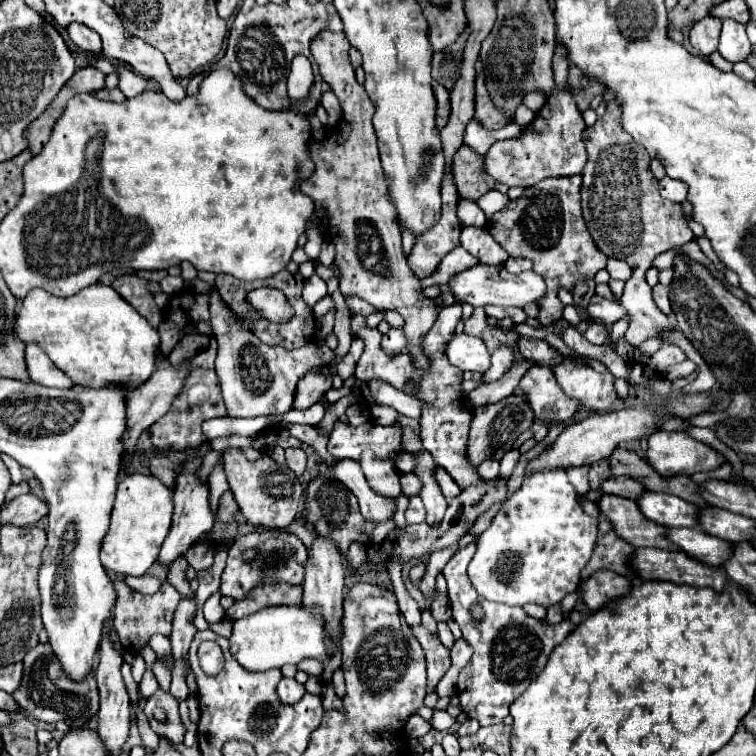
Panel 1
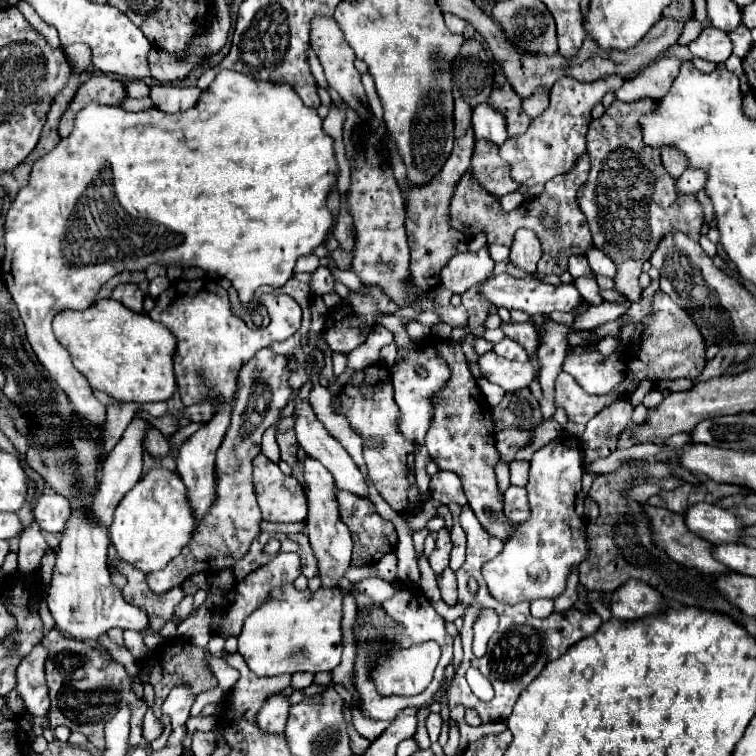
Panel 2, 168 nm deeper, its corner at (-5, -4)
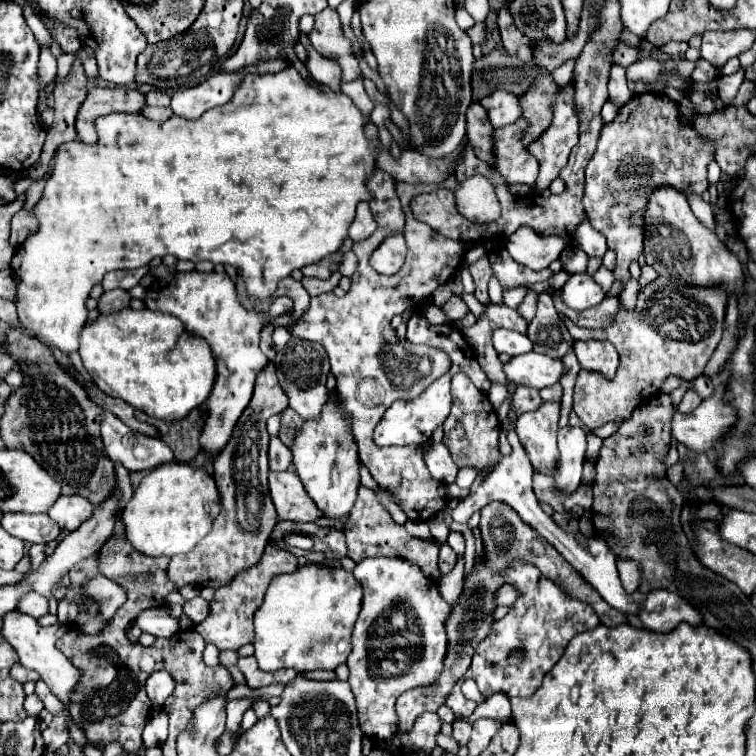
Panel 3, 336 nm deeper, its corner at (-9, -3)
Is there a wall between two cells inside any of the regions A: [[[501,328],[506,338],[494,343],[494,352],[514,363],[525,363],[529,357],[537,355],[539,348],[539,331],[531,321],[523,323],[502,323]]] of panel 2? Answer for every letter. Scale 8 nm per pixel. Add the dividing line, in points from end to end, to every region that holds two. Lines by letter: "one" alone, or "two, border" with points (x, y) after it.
A: two, border (506, 337), (517, 341), (529, 356)

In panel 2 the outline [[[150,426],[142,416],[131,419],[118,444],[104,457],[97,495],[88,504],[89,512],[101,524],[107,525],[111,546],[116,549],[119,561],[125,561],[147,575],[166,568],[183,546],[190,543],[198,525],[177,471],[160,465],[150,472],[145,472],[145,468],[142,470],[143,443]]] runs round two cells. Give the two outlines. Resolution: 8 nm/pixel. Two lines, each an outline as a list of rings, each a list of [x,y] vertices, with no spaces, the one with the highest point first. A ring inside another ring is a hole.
[[[134,416],[118,444],[103,459],[97,495],[94,495],[93,500],[90,500],[88,509],[98,521],[101,521],[101,524],[107,525],[107,527],[113,522],[113,515],[119,502],[144,476],[145,468],[142,470],[142,456],[145,457],[143,443],[150,426],[148,420],[144,420],[142,416]]]
[[[156,466],[158,468],[152,468],[150,472],[146,470],[141,480],[125,494],[108,527],[111,546],[116,549],[119,561],[125,561],[147,575],[166,568],[183,546],[190,543],[198,525],[180,475],[164,466]]]

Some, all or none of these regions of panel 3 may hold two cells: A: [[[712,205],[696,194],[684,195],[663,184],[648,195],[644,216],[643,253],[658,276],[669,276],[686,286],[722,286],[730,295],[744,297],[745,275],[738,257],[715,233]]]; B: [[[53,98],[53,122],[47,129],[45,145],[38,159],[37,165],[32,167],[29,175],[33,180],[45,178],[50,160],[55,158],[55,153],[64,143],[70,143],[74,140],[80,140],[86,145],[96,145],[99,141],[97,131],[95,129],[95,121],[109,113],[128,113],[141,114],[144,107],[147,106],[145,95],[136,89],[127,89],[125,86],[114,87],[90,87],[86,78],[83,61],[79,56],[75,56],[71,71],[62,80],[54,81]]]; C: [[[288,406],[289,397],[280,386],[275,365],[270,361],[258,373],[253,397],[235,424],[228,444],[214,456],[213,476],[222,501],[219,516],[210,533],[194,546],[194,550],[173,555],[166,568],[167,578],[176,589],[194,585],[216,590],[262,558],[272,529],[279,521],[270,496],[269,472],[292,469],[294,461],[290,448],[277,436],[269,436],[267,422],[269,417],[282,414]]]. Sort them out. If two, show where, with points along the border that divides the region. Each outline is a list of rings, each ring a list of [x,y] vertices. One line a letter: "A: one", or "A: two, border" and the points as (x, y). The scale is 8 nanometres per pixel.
A: two, border (687, 196), (688, 204), (693, 214), (706, 226), (714, 230)
B: two, border (89, 89), (77, 110), (74, 123), (79, 139)
C: two, border (269, 436), (266, 453), (270, 471)

